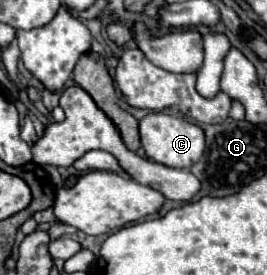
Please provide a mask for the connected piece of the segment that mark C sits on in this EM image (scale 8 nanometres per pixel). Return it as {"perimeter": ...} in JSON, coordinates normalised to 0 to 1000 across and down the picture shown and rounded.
{"perimeter":[[[558,411],[551,425],[536,425],[521,440],[521,484],[528,484],[528,527],[543,542],[543,564],[566,585],[588,585],[625,607],[708,615],[753,578],[772,542],[768,491],[745,455],[708,447],[655,418],[625,418],[625,411]]]}

